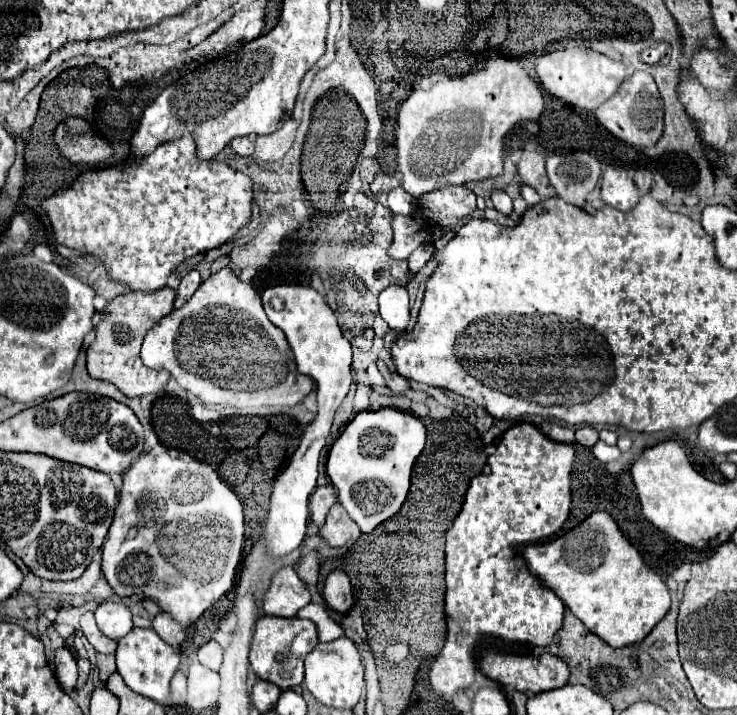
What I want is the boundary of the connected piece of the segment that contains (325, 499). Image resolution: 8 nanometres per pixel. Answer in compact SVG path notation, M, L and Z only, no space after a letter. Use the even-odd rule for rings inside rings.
M324 485L324 487L318 487L312 495L310 495L310 519L316 527L322 527L324 525L324 519L330 511L332 505L336 505L338 499L336 499L336 491L332 485Z

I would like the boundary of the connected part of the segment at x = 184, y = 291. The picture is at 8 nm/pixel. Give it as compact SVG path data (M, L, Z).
M190 271L188 275L184 275L182 281L180 281L180 287L178 287L178 295L176 295L174 307L176 307L176 309L182 307L182 305L194 295L194 291L198 289L198 285L200 285L200 275L198 275L198 271Z

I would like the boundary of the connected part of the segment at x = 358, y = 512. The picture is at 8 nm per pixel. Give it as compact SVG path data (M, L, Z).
M396 409L358 413L334 441L328 453L326 473L338 489L342 507L358 523L362 533L374 531L380 523L398 513L408 495L412 467L424 443L426 427L422 419Z

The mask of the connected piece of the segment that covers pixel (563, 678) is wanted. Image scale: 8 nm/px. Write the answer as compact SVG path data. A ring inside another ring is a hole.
M494 647L486 649L482 653L480 671L486 677L490 677L492 681L496 681L500 685L512 685L516 691L522 691L526 695L536 695L540 691L550 691L550 689L556 689L556 687L564 687L568 683L568 675L570 675L568 665L560 657L554 657L550 653L542 653L540 657L512 655L512 653L494 649Z

